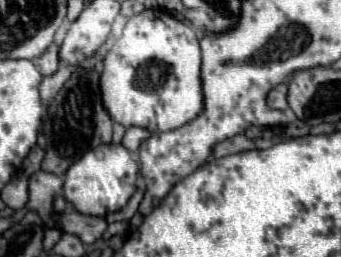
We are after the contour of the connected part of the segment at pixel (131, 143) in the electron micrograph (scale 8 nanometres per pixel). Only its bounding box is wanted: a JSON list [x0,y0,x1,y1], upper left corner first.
[122,127,150,153]

